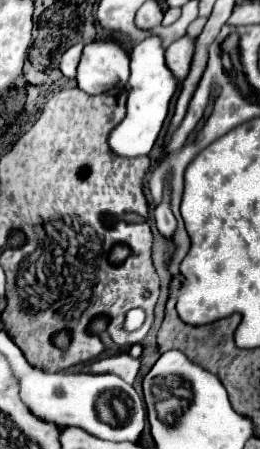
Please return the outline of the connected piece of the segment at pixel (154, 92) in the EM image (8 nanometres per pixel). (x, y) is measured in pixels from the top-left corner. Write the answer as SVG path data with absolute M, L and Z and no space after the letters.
M151 33L147 39L143 39L139 45L131 49L133 61L131 61L131 77L127 81L127 117L123 123L113 131L109 137L109 145L117 155L125 157L137 157L143 153L143 141L145 135L151 135L151 121L165 121L167 119L167 107L179 87L179 79L171 73L171 69L165 65L165 47L161 45L159 35Z

